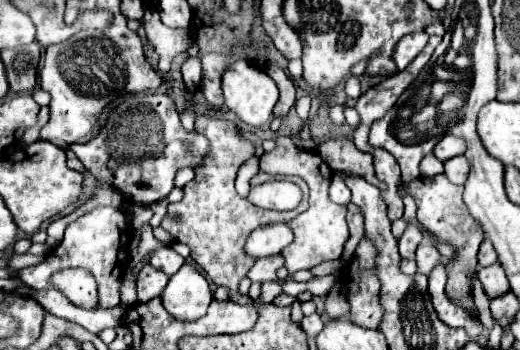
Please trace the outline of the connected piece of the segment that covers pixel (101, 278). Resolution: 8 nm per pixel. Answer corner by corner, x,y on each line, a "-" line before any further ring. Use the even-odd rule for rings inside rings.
112,206
94,208
66,228
62,242
52,252
48,252
48,256
42,264
22,268
18,272
18,278
34,290
50,290
54,286
46,278
50,278
54,274
54,270
86,268
98,284
98,308
102,308
102,310
114,308
116,304
120,304
120,294
118,294
120,276
124,274
126,262
128,262
128,242
130,242
132,234
134,234
134,228
130,226
130,222
122,210
112,208

